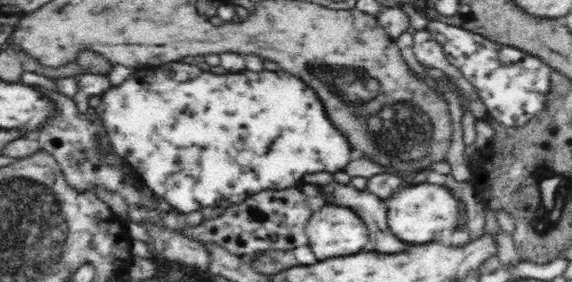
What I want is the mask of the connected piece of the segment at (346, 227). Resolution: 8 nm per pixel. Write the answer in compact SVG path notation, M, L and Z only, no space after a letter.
M337 204L322 205L323 209L313 213L305 227L309 245L317 259L323 261L361 251L369 241L365 223L351 209Z

